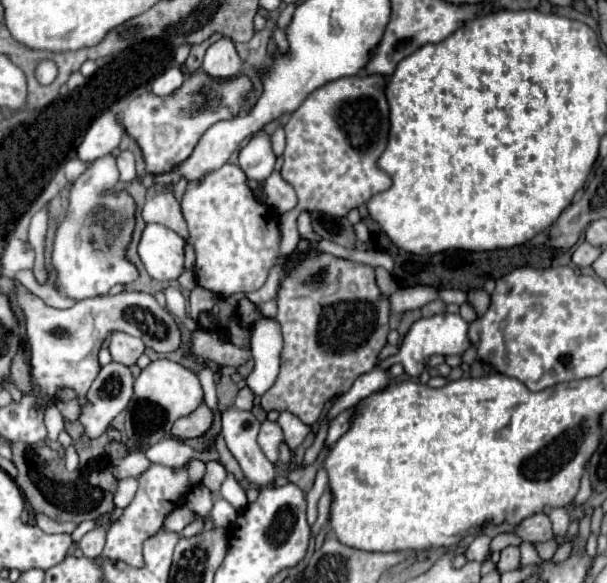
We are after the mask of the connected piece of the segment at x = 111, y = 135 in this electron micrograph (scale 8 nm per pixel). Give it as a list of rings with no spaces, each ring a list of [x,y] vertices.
[[[107,111],[99,115],[87,129],[83,141],[77,147],[77,157],[89,163],[107,153],[113,153],[113,149],[119,147],[119,141],[123,135],[125,135],[125,129],[115,121],[115,113]]]

